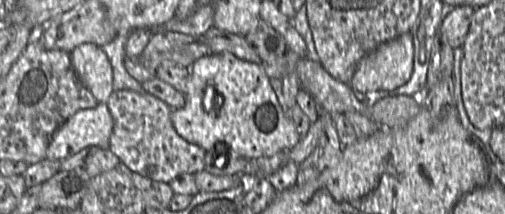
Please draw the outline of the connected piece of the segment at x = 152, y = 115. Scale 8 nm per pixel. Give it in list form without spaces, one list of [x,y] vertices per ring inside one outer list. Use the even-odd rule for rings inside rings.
[[[113,91],[105,102],[113,119],[108,149],[131,171],[154,181],[169,183],[181,173],[195,175],[204,169],[205,150],[180,137],[171,119],[171,108],[143,91]]]

